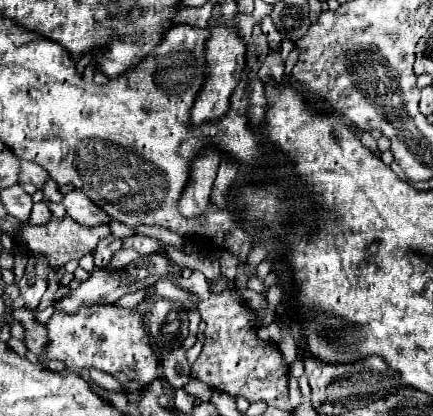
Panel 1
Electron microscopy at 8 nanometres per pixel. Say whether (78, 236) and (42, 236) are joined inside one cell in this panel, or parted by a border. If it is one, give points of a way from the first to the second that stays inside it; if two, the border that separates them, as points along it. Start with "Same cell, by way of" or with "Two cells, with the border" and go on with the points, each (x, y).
Same cell, by way of (42, 237)

